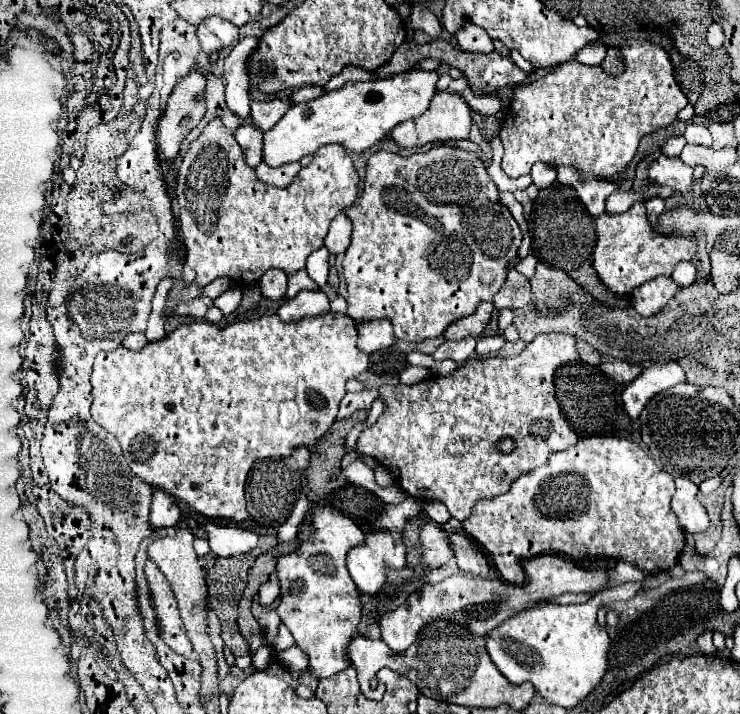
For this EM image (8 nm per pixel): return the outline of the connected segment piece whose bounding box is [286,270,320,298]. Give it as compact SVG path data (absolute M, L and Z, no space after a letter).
M300 270L300 272L296 272L296 274L292 274L288 278L286 296L288 298L294 298L300 290L320 290L320 286L314 280L310 280L310 276L306 274L306 270Z

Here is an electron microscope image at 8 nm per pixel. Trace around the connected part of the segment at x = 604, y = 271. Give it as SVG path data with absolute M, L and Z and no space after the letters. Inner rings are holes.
M636 202L632 208L620 214L602 214L596 218L596 274L600 282L614 292L616 296L628 296L644 282L650 282L658 276L670 276L680 262L690 262L696 270L700 268L698 244L696 238L672 236L664 238L654 234L648 224L646 208L642 202Z

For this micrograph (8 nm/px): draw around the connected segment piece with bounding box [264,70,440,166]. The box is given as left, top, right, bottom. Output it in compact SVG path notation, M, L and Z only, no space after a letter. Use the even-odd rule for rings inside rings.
M408 70L372 82L346 82L346 86L326 92L312 102L300 102L264 134L264 162L268 162L268 166L296 162L306 154L316 154L318 148L332 142L360 154L378 140L386 138L396 124L426 112L432 96L436 94L438 78L438 72Z

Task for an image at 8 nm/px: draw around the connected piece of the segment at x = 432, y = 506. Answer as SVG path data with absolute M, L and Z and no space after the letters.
M426 502L424 510L436 524L446 524L450 520L450 512L446 510L446 506L442 502Z

